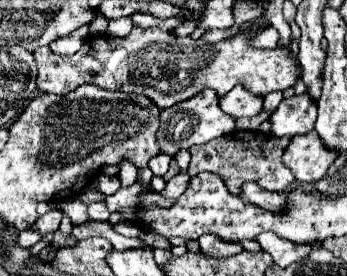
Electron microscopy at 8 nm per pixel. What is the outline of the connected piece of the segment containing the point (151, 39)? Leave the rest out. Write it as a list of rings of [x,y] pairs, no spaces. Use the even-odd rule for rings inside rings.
[[[133,28],[129,36],[115,38],[109,34],[87,38],[79,52],[59,56],[47,46],[35,50],[37,62],[37,90],[51,94],[69,94],[81,84],[95,84],[103,90],[121,90],[143,94],[159,108],[169,108],[183,102],[205,88],[225,96],[235,84],[245,86],[251,94],[265,96],[273,90],[285,90],[295,84],[297,64],[289,50],[261,50],[249,46],[253,34],[241,34],[217,44],[203,44],[199,40],[175,38],[159,28]]]

